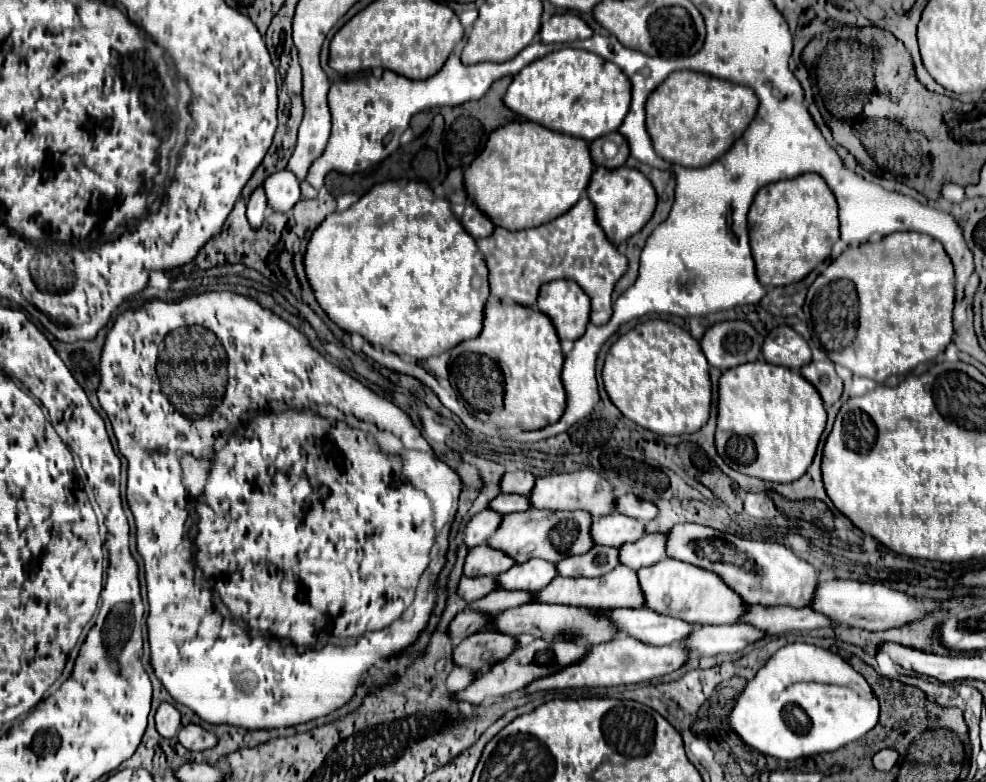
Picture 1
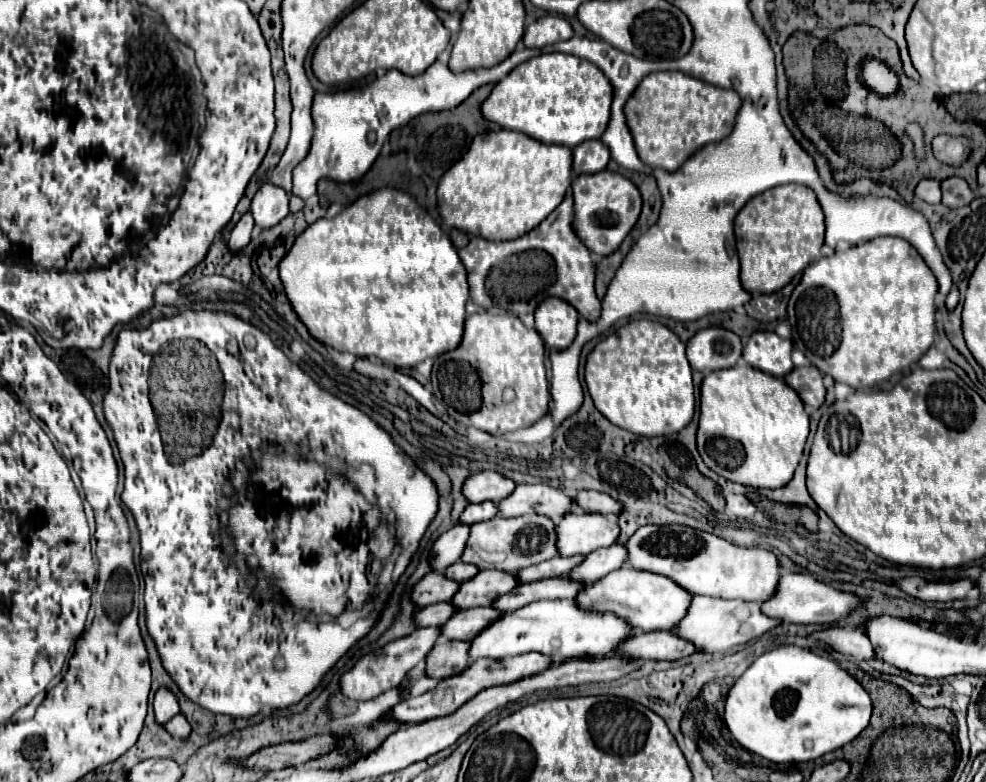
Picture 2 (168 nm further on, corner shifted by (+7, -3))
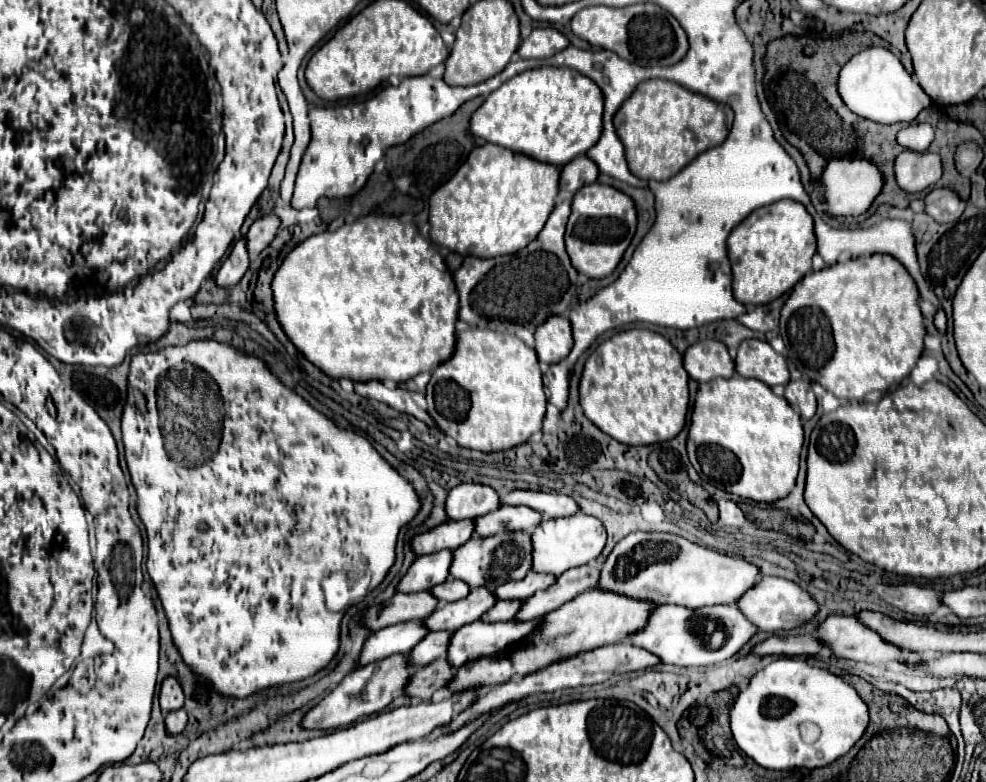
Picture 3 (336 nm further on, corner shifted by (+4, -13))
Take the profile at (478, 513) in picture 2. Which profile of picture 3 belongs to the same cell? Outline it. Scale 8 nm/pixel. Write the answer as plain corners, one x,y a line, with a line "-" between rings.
462,519
462,521
446,521
434,529
428,529
426,533
418,533
410,539
410,549
414,555
428,555
442,549
454,551
456,547
464,545
474,533
474,521

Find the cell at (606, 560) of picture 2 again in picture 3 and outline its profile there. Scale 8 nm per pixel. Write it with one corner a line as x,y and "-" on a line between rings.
592,565
574,567
572,571
566,571
564,575
560,575
556,579
556,583
552,587
548,587
544,591
536,591
536,595
528,597
524,601
524,607
520,607
520,611
516,613
516,619
520,619
520,621
536,619
536,617
542,617
542,615
562,607
564,603
568,603
582,591
596,587
598,577
600,577
600,569
596,569

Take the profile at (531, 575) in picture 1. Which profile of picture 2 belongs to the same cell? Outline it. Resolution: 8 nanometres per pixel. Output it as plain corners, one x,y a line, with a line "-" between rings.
479,571
473,579
465,581
451,603
457,609
471,609
471,607
491,607
493,601
517,587
515,573
501,573
501,571

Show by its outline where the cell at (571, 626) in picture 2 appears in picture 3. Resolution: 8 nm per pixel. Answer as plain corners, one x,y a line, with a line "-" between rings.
540,619
518,623
468,623
452,633
448,645
448,661
452,667
462,667
464,663
480,657
490,657
500,653
502,649
518,643
526,635
530,635
538,627

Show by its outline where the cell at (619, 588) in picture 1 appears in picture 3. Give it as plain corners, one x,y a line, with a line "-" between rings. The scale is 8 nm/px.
496,601
496,607
488,609
488,611
480,617
480,621
486,621
486,623
496,623
496,621
506,623
506,621
514,619
514,615
518,613
520,605
522,605
520,601

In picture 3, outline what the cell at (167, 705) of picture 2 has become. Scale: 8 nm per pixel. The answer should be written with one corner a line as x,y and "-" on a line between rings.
166,677
160,685
160,705
162,705
162,711
168,713
168,711
174,711
178,707
184,705
184,693
182,693
182,687
178,683
176,677

